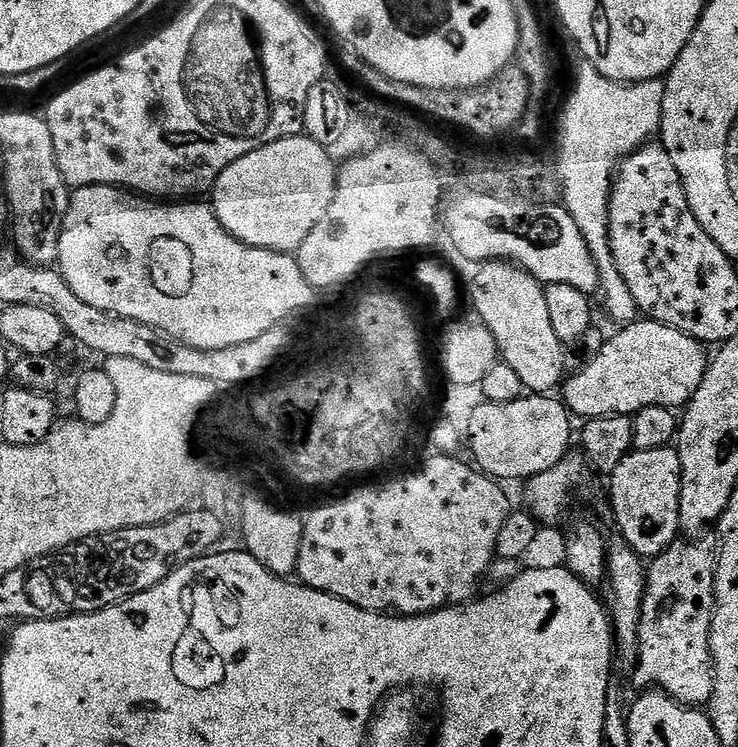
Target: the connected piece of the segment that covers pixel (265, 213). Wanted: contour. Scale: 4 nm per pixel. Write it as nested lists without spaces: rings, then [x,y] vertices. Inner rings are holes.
[[[306,134],[275,140],[231,164],[216,179],[210,192],[210,203],[222,226],[243,244],[265,248],[275,252],[295,253],[300,243],[318,226],[318,222],[330,210],[330,202],[336,193],[338,164],[328,157],[329,149]]]

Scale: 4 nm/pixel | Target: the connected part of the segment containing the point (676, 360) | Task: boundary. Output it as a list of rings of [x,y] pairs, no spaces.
[[[647,318],[623,325],[619,331],[617,336],[609,335],[605,339],[598,358],[594,358],[594,362],[590,362],[586,370],[573,372],[567,377],[562,388],[562,403],[569,413],[576,418],[584,416],[583,419],[589,421],[603,416],[633,417],[646,410],[646,406],[662,406],[673,410],[687,406],[698,386],[702,386],[702,378],[710,363],[709,353],[704,353],[707,352],[705,345],[670,326]]]

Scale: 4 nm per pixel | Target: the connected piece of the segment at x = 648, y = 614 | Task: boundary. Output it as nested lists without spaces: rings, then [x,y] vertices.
[[[677,542],[647,565],[640,619],[640,659],[634,669],[640,690],[659,690],[689,708],[707,706],[714,694],[712,619],[716,613],[717,553],[704,542]]]

